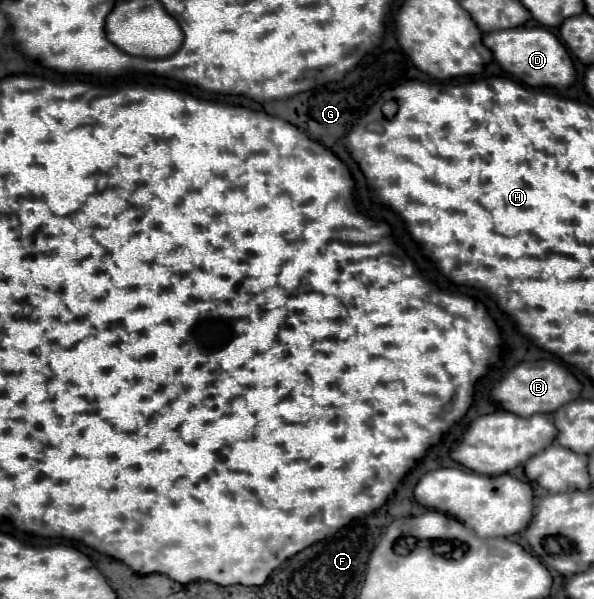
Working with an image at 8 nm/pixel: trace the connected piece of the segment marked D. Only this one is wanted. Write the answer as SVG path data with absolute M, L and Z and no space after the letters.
M518 27L484 35L484 45L494 53L500 67L530 87L566 89L576 81L576 67L560 39L544 27Z

